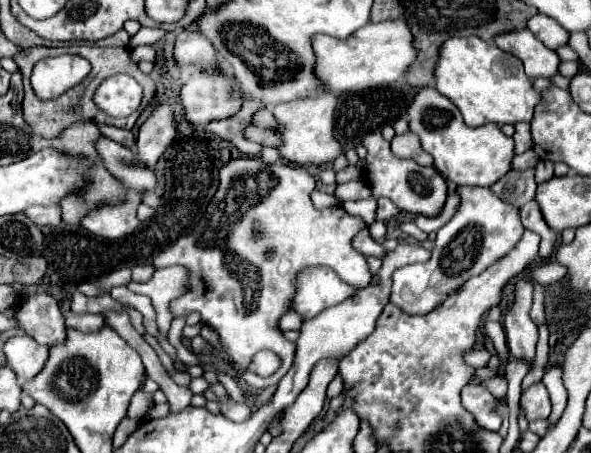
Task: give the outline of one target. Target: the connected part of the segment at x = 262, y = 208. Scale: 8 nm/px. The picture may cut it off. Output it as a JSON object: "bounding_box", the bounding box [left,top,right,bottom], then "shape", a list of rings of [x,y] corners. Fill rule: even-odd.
{"bounding_box":[154,157,370,389],"shape":[[[238,157],[230,159],[226,165],[220,167],[220,185],[206,207],[204,217],[200,223],[184,237],[180,237],[170,247],[162,249],[158,255],[154,255],[154,267],[172,267],[180,265],[188,269],[190,289],[196,289],[196,275],[198,275],[198,307],[188,307],[188,311],[178,311],[176,315],[190,315],[194,311],[200,313],[204,325],[218,331],[222,343],[228,347],[230,357],[242,365],[248,367],[252,355],[260,349],[276,349],[276,353],[282,359],[282,367],[268,379],[262,379],[254,373],[242,373],[240,377],[256,389],[264,389],[270,385],[276,385],[286,371],[292,367],[294,361],[294,343],[286,341],[282,337],[282,331],[278,329],[278,317],[288,311],[290,299],[294,295],[294,277],[298,271],[310,265],[326,265],[332,267],[338,277],[354,287],[366,287],[370,283],[370,267],[366,261],[366,255],[360,251],[354,251],[352,239],[356,233],[360,233],[366,223],[362,217],[350,215],[340,207],[326,207],[316,209],[310,201],[310,193],[316,187],[316,179],[304,169],[304,167],[290,167],[284,163],[264,165],[262,157]],[[258,219],[262,223],[262,237],[252,237],[252,221]]]}

